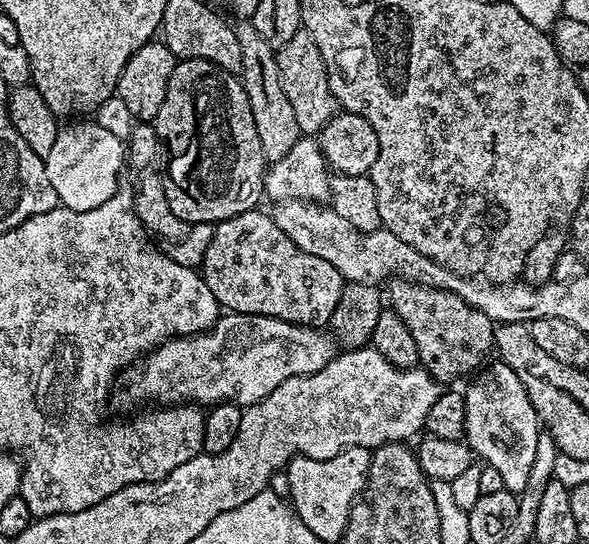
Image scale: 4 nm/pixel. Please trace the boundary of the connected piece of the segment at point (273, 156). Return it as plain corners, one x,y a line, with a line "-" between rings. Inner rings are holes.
237,21
234,29
242,48
242,68
238,77
246,88
250,112
254,112
254,128
258,128
258,140
262,140
264,161
271,164
282,160
282,156
286,156
286,152
290,152
290,148
302,137
298,120
294,117
294,108
290,105
286,91
282,89
282,80
278,80
278,60
274,47
251,21

